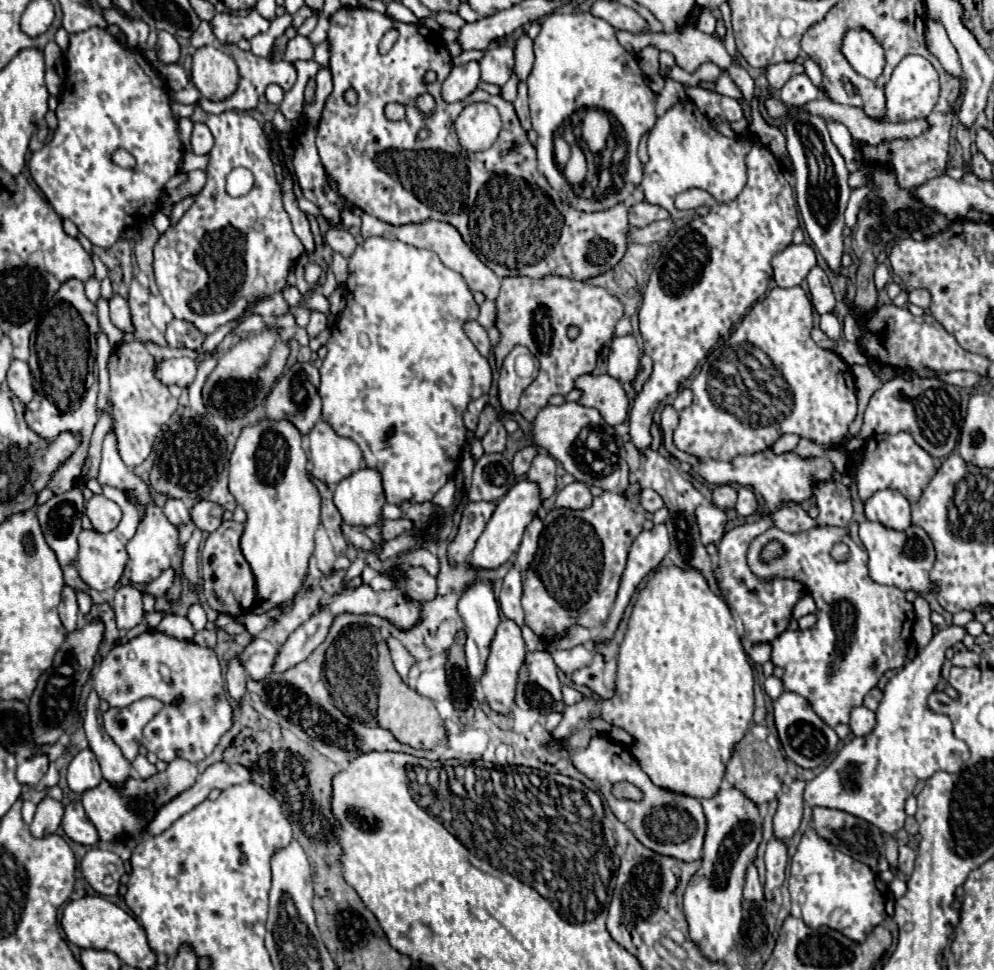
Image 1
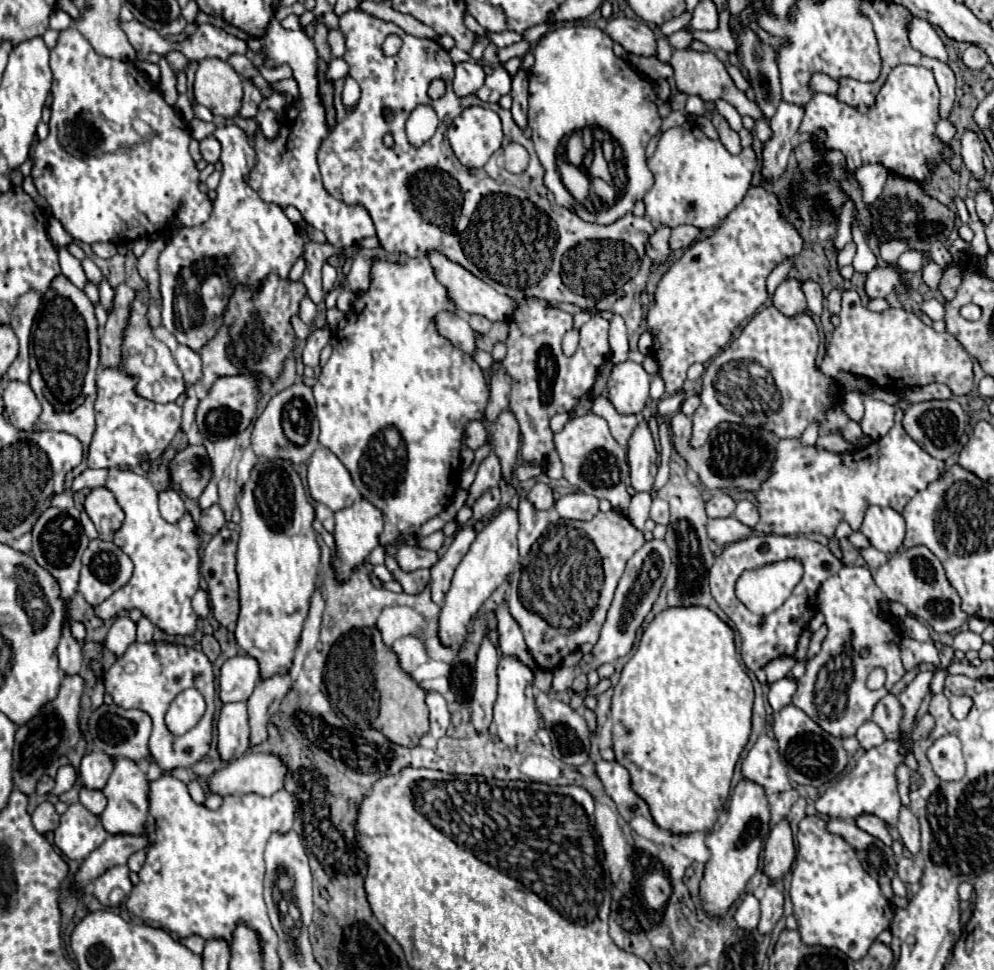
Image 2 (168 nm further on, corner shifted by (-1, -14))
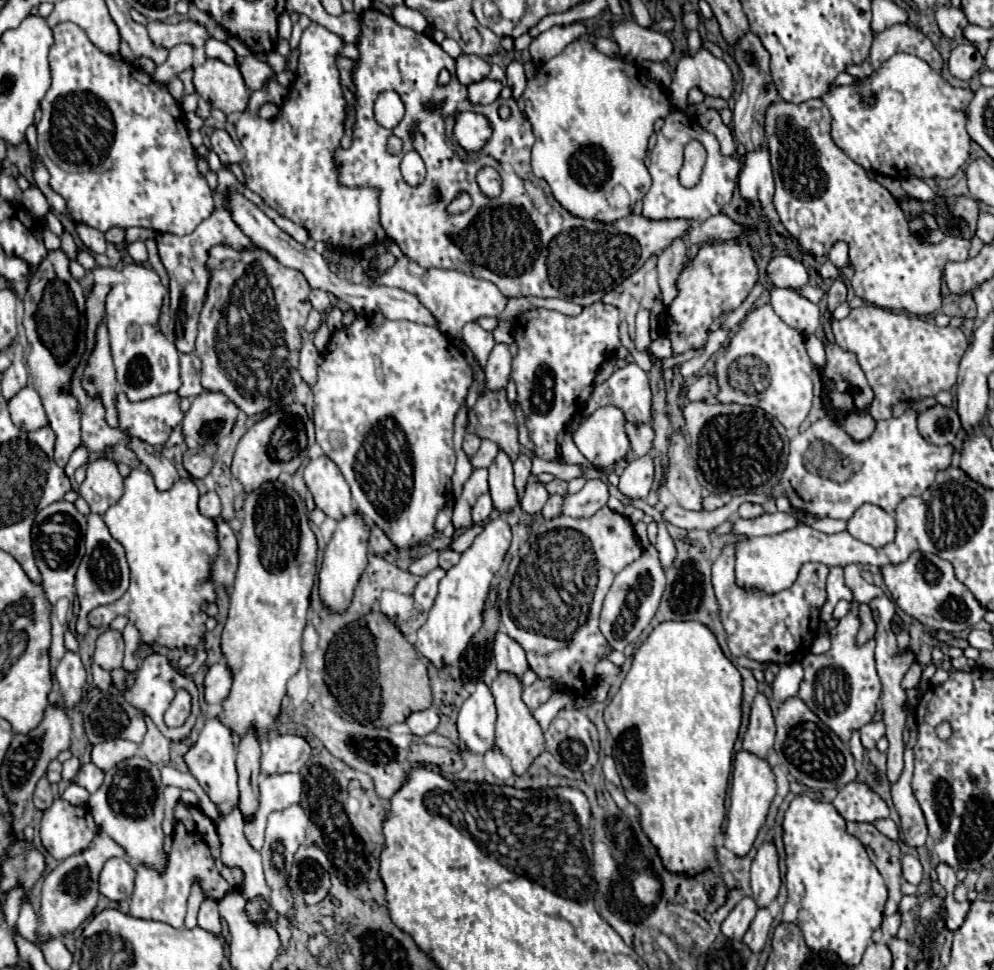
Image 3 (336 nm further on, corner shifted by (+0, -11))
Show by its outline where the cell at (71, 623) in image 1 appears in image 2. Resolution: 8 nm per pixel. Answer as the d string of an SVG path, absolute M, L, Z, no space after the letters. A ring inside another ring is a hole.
M65 617L63 627L61 627L61 641L57 647L57 657L59 657L59 667L67 675L75 675L81 671L81 643L71 635L71 621Z

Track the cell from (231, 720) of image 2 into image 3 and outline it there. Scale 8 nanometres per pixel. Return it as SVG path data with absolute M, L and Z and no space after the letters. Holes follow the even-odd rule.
M210 718L204 724L204 728L200 730L198 740L184 754L184 762L190 770L190 774L204 788L208 798L216 804L218 818L214 818L212 822L218 826L220 818L230 814L238 806L238 784L236 784L238 772L236 772L236 738L234 738L234 734L218 718Z

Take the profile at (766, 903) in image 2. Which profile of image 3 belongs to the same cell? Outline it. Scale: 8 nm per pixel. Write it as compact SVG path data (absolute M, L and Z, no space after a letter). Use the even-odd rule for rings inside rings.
M760 908L758 914L756 914L756 918L752 920L748 932L744 934L742 942L748 944L748 948L752 948L752 952L760 954L762 948L764 948L764 944L766 944L766 940L768 940L770 924L772 924L772 916L770 916L770 912L768 912L766 908Z

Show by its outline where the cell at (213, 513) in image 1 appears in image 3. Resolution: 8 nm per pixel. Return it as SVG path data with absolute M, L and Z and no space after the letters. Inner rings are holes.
M206 492L200 496L200 502L198 502L198 508L204 516L208 518L218 518L220 516L220 498L216 492Z

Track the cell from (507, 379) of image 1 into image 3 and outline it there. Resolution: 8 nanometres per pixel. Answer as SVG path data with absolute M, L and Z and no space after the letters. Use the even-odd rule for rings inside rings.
M500 452L494 460L494 464L488 468L490 478L490 496L494 510L500 514L508 514L518 506L518 492L514 488L514 472L512 472L512 462L510 458Z

